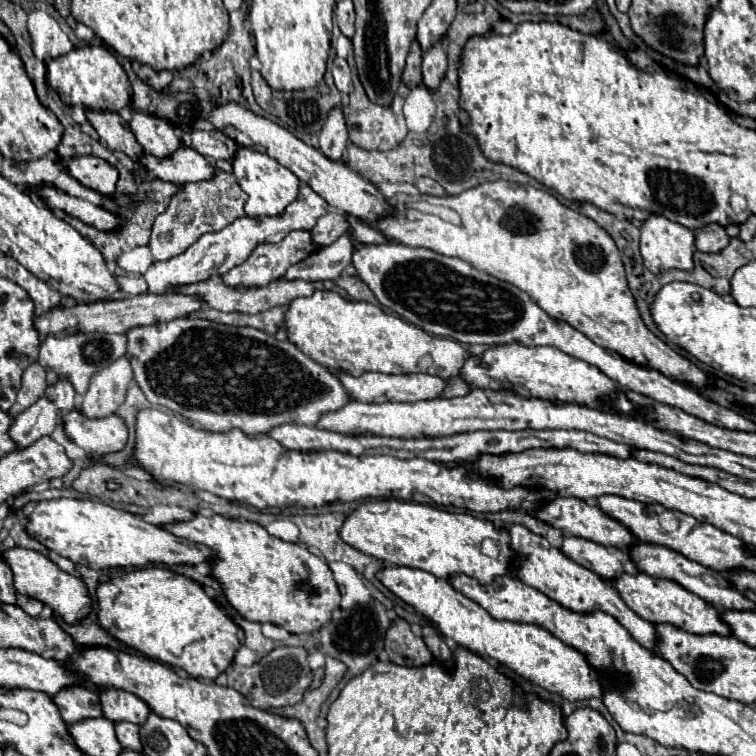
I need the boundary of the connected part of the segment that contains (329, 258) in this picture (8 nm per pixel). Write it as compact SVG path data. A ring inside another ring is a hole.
M351 230L345 232L343 236L339 236L339 240L335 240L335 244L321 248L317 254L311 256L311 262L299 262L293 264L287 274L285 280L335 280L343 274L343 270L347 270L351 266L351 258L355 252L355 242L351 236Z

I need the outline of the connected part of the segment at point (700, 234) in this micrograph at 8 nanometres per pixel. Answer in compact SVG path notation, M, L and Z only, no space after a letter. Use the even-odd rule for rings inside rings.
M715 222L695 230L695 246L701 252L715 254L715 252L721 252L727 244L729 244L729 236L727 236L725 228Z

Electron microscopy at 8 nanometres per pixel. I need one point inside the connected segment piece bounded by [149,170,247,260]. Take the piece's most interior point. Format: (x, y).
(208, 206)

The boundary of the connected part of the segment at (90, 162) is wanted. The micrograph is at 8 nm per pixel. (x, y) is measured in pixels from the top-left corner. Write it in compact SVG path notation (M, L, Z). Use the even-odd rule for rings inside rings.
M77 156L71 160L71 164L67 164L67 174L83 186L101 192L103 196L115 188L117 180L117 170L103 164L103 160L95 160L95 156Z

